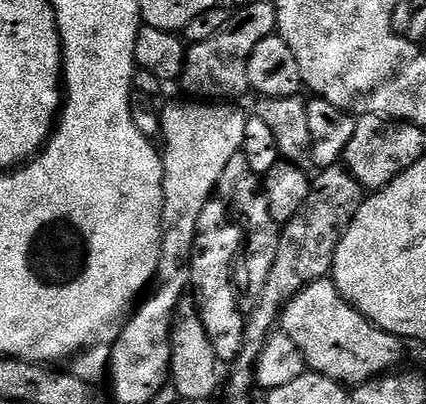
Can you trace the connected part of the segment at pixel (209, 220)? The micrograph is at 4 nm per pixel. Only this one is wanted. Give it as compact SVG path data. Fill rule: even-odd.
M212 200L205 204L197 223L190 289L201 316L201 324L209 336L209 344L213 344L213 352L217 352L220 363L231 364L241 352L247 327L244 311L239 308L239 295L235 292L235 260L243 249L244 235L232 217L228 203L219 201L223 200Z

